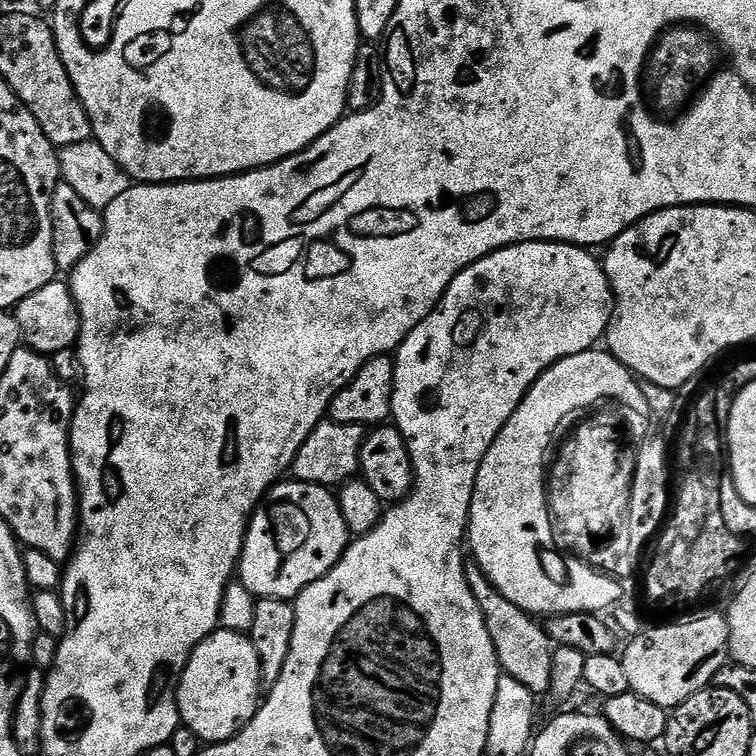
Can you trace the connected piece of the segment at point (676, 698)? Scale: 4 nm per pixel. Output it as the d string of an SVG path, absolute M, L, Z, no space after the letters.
M723 611L708 612L705 616L700 616L697 620L684 620L681 624L664 624L661 628L648 628L645 627L638 635L631 637L627 641L628 645L625 646L624 652L622 648L622 659L624 661L624 669L626 670L626 682L629 689L637 692L642 698L646 698L650 702L654 702L658 706L666 709L673 709L678 707L682 702L686 702L686 698L690 698L696 692L701 692L703 688L709 687L715 681L718 670L722 670L725 664L729 663L730 657L726 647L726 637L728 634L728 617Z

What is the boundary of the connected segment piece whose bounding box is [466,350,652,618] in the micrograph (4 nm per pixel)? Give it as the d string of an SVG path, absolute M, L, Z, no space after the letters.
M593 350L574 354L570 358L562 358L554 366L550 366L530 386L530 390L522 398L518 410L502 426L502 430L494 438L490 450L486 450L486 458L482 458L482 466L478 470L478 478L474 482L474 498L468 515L467 543L472 544L471 555L486 574L496 591L512 602L514 606L521 608L533 618L551 618L565 616L575 612L603 613L621 601L616 595L616 586L608 584L608 580L598 582L596 578L587 573L587 569L579 565L569 564L565 555L550 546L549 524L544 515L545 501L539 497L541 478L539 476L544 459L546 458L546 435L550 434L550 426L554 419L562 415L563 409L570 406L586 405L590 400L596 400L596 396L610 396L623 401L636 412L652 416L650 405L646 402L646 396L642 394L641 381L633 376L618 358L614 358L607 350Z

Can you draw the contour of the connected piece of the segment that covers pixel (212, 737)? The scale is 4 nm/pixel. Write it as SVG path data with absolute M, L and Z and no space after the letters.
M217 630L204 639L192 651L186 670L176 688L176 705L180 711L183 727L189 728L205 745L221 744L232 736L237 736L254 718L262 700L260 686L260 663L258 650L254 650L251 639L242 632Z

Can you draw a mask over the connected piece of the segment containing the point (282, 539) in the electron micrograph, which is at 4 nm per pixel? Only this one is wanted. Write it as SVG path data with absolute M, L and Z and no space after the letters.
M295 478L276 484L261 500L252 520L248 523L248 533L244 539L244 549L240 555L238 578L257 598L273 596L279 600L295 601L306 586L318 582L344 557L350 543L350 533L346 518L342 518L339 499L329 489L320 484L303 484Z

